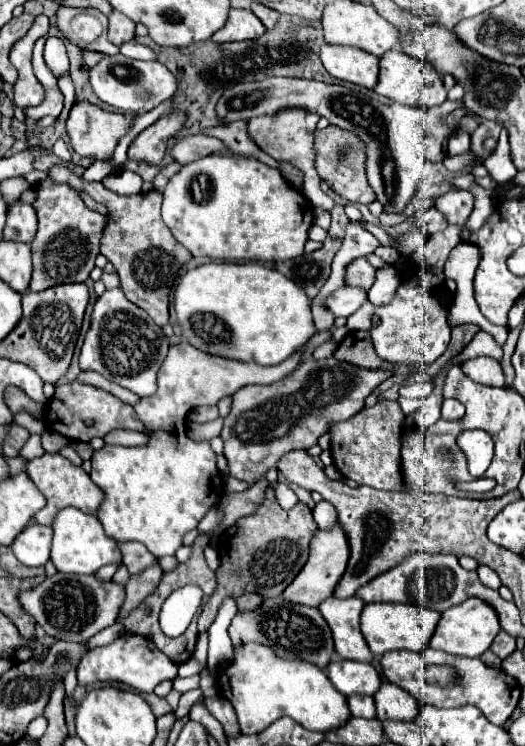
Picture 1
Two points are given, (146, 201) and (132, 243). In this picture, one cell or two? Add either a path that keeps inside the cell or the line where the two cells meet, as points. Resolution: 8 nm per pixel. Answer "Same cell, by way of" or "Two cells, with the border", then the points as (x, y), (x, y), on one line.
Same cell, by way of (139, 221)

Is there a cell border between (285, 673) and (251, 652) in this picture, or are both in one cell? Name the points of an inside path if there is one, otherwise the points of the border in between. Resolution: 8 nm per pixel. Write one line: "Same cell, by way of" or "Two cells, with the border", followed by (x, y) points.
Same cell, by way of (264, 666)

